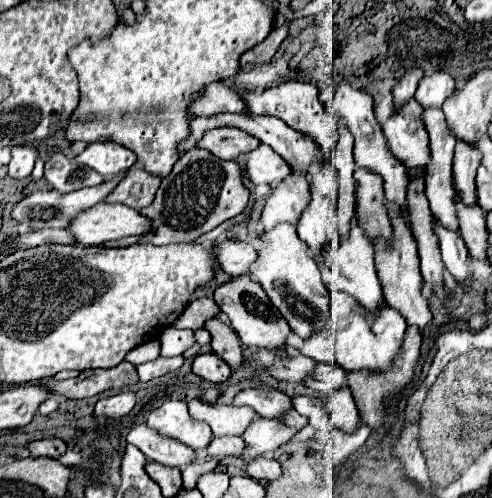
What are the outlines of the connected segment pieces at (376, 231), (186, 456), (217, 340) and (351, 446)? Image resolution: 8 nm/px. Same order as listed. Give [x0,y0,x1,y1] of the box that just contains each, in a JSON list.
[[355,168,391,236],[125,424,195,468],[205,318,243,370],[333,422,371,464]]

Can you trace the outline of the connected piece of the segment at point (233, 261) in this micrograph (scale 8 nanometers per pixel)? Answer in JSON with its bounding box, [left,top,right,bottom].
[215,238,255,276]

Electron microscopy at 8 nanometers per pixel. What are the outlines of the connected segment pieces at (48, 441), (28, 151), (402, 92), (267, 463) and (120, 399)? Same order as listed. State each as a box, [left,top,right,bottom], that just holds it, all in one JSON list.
[[27,438,67,458],[9,146,37,178],[393,68,423,108],[247,456,281,482],[95,392,135,418]]

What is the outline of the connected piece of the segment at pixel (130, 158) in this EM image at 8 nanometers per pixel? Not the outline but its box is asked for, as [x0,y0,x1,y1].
[75,142,135,176]

